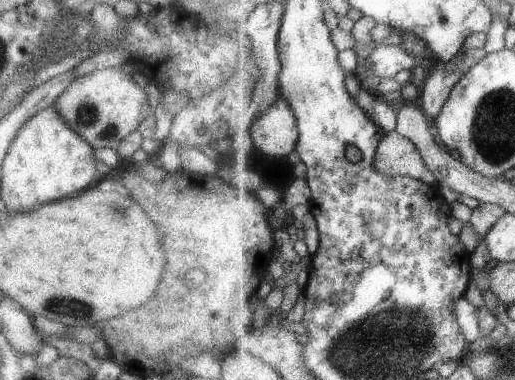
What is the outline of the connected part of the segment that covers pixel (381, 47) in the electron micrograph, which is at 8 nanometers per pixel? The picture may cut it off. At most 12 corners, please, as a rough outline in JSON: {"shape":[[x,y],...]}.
{"shape":[[379,43],[372,54],[377,74],[392,79],[415,66],[405,47]]}

